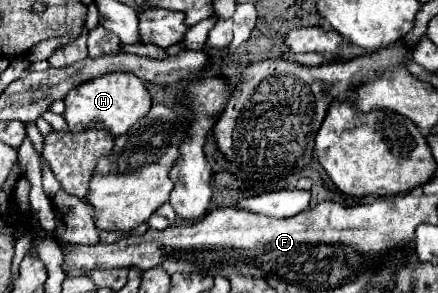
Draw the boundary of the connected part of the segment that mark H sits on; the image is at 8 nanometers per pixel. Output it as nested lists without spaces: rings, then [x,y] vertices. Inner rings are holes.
[[[108,72],[104,76],[92,78],[68,92],[64,98],[66,110],[64,110],[64,120],[68,122],[68,128],[72,132],[82,132],[86,128],[108,128],[114,136],[120,136],[128,132],[128,128],[144,118],[152,106],[152,98],[148,90],[144,88],[144,82],[130,74],[130,72]]]

